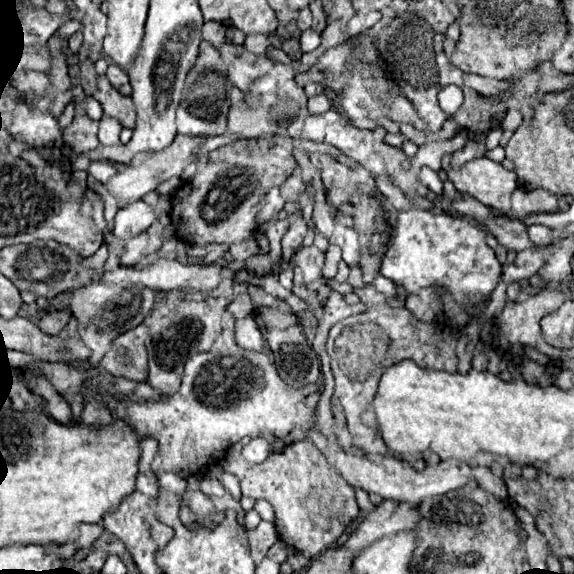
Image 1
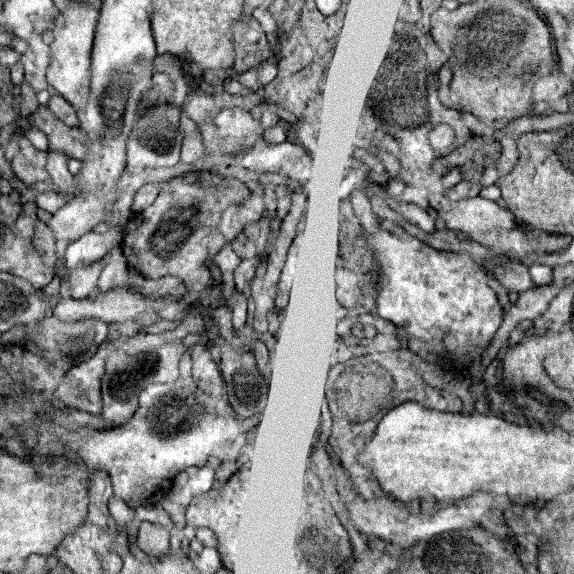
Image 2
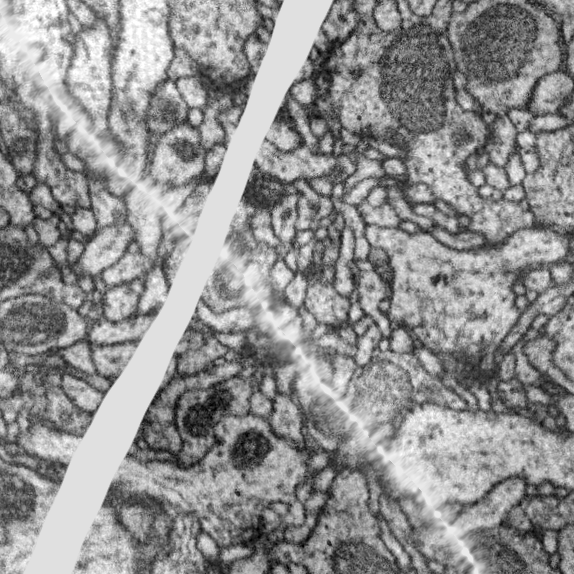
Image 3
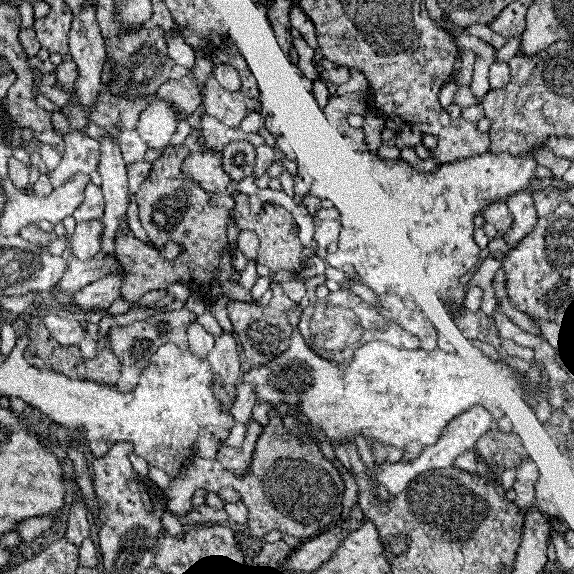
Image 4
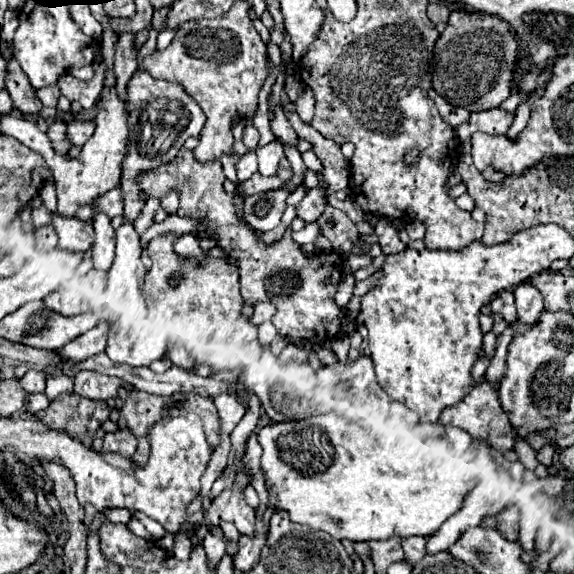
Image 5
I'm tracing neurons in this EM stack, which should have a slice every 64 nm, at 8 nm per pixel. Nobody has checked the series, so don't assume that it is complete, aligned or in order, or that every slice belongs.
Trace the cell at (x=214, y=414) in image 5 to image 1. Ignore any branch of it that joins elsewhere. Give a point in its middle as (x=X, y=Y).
(x=187, y=323)

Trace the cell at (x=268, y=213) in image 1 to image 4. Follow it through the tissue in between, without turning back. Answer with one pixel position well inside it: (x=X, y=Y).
(x=239, y=158)

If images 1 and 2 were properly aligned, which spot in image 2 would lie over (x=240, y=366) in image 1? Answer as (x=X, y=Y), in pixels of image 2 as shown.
(x=194, y=397)

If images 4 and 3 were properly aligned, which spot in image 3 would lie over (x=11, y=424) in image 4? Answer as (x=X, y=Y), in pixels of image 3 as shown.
(x=34, y=486)

